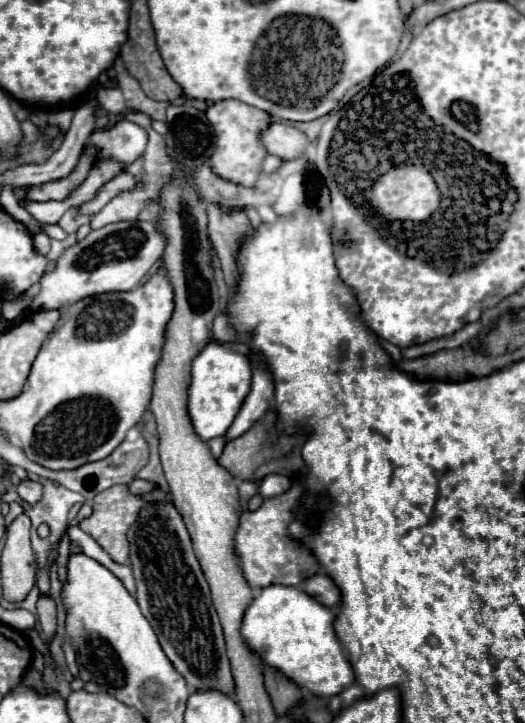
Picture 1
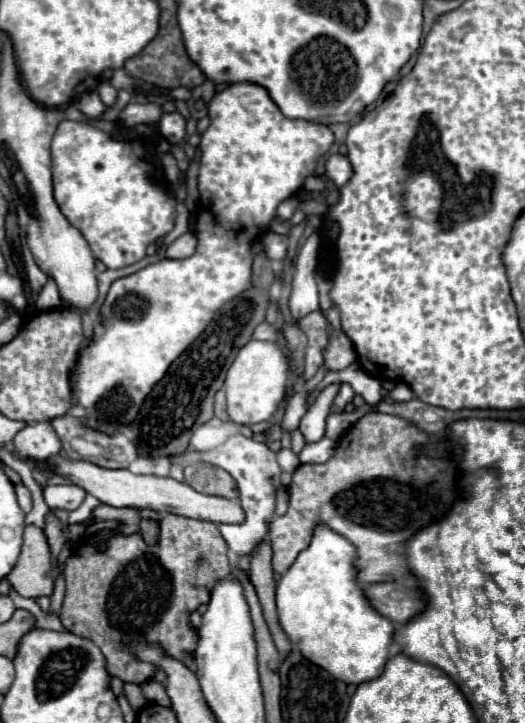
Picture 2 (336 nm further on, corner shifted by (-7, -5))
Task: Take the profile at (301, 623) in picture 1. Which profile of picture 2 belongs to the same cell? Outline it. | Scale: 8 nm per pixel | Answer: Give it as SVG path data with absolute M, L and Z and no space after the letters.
M326 524L314 526L312 542L282 574L276 588L280 624L314 664L346 684L362 684L384 672L396 626L378 614L358 582L356 546Z

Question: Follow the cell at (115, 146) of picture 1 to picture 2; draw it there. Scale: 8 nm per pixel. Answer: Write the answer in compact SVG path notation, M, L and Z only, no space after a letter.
M178 112L164 114L160 118L160 134L170 142L170 144L184 144L186 140L186 120Z

